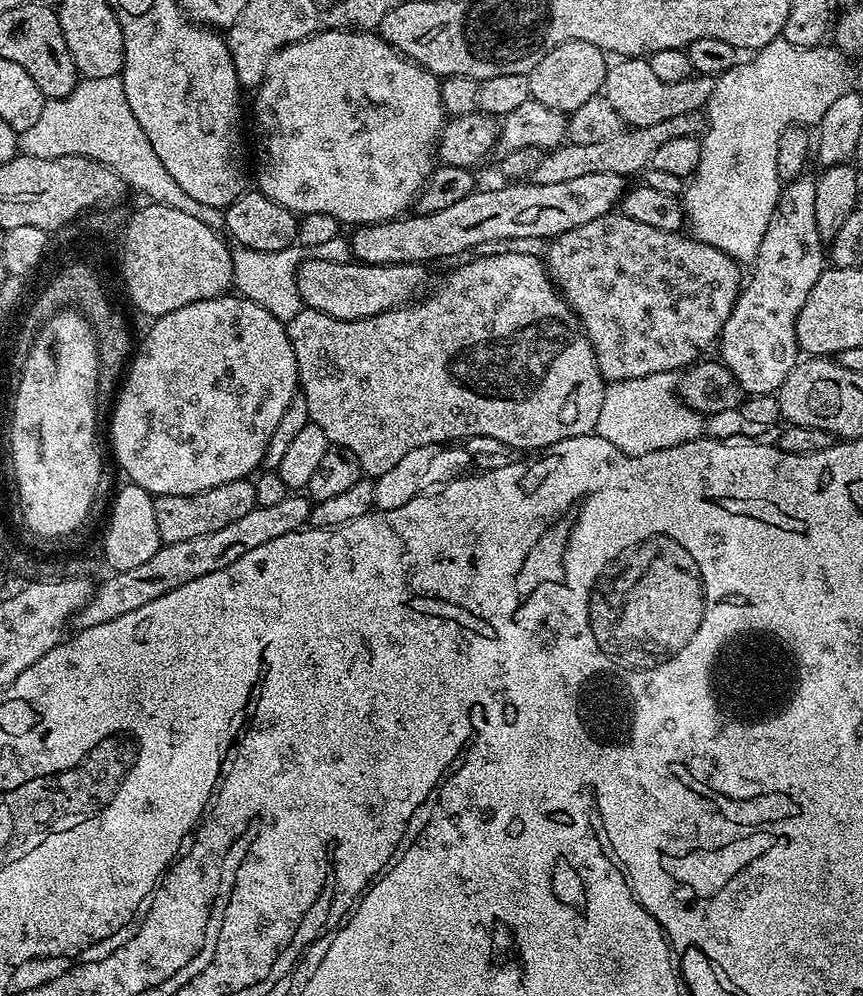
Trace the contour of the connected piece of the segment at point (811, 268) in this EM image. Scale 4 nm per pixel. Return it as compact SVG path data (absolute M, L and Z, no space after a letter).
M808 174L781 187L770 226L766 226L766 234L762 234L762 246L754 261L756 269L752 272L752 281L741 287L734 310L720 331L719 359L740 383L741 393L750 396L779 393L786 374L790 374L801 355L800 344L796 340L796 319L802 306L806 306L806 298L810 298L810 290L814 290L814 282L818 282L826 267L826 244L820 239L818 226L814 222L815 189L816 181Z

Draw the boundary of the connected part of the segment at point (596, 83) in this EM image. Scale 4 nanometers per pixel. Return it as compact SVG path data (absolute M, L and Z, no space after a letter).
M575 40L559 44L527 75L532 99L542 102L542 106L548 106L550 110L570 114L580 106L586 106L590 98L601 95L608 65L606 53L590 42Z

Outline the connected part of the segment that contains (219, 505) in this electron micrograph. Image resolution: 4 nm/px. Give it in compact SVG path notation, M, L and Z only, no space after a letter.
M251 479L235 480L189 496L157 496L154 499L154 519L158 522L160 543L166 545L202 538L202 534L214 534L214 530L222 530L222 526L230 526L230 522L238 522L238 518L250 514L254 507L257 507L255 483Z

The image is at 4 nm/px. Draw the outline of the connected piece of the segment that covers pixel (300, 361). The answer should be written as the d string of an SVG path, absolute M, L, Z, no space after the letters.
M500 252L497 256L480 256L477 260L454 269L433 290L432 296L419 300L361 320L339 320L304 306L286 324L290 346L294 350L298 366L298 388L306 398L309 421L317 424L322 434L326 434L329 445L351 450L358 457L360 471L365 477L375 478L386 474L386 470L390 470L390 466L398 466L398 462L402 462L402 458L410 450L418 450L431 444L448 446L453 442L469 440L472 436L498 438L498 442L506 442L506 446L521 450L543 450L566 438L595 433L598 414L602 411L606 381L598 370L592 343L574 323L572 308L560 295L560 289L552 283L552 277L549 276L545 261L541 257L539 260L528 252Z

